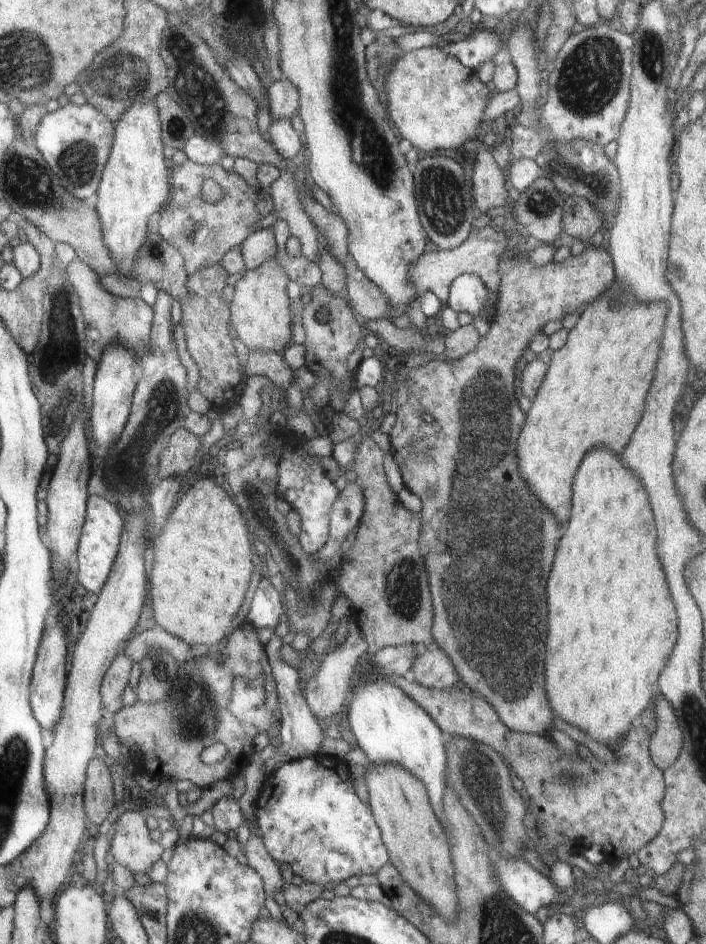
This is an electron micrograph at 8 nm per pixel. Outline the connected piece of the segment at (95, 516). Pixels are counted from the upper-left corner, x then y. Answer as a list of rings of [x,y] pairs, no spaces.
[[[90,495],[89,512],[82,533],[81,549],[78,550],[78,562],[76,563],[78,582],[88,592],[94,592],[94,594],[101,592],[102,586],[104,586],[106,578],[109,578],[117,560],[123,535],[124,522],[122,522],[116,506],[112,504],[112,499]]]

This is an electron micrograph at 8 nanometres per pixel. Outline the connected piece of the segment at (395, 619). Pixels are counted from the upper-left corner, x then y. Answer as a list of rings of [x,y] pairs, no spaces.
[[[365,433],[358,438],[350,475],[362,489],[364,508],[354,543],[342,556],[339,576],[320,578],[318,596],[312,606],[300,604],[300,598],[308,594],[306,588],[298,590],[294,586],[284,586],[290,629],[294,634],[304,630],[310,638],[306,655],[313,656],[312,643],[329,628],[332,606],[342,594],[350,600],[350,620],[356,622],[367,642],[367,656],[374,656],[386,647],[424,644],[428,648],[434,645],[429,573],[419,547],[421,514],[406,510],[388,485],[383,466],[384,455],[385,452],[374,439]]]

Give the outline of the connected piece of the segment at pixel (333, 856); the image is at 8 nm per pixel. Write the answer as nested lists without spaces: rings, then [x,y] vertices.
[[[319,752],[313,757],[301,758],[290,760],[282,763],[274,772],[270,772],[262,782],[261,793],[258,794],[258,798],[255,802],[255,820],[259,827],[259,834],[263,838],[264,846],[270,854],[270,858],[282,868],[282,864],[290,865],[294,876],[299,876],[306,880],[307,883],[316,883],[324,885],[326,883],[340,883],[344,881],[355,882],[363,874],[377,874],[378,870],[389,862],[388,851],[382,842],[381,832],[376,822],[374,822],[374,816],[367,804],[362,804],[358,795],[354,791],[353,784],[354,775],[351,773],[349,767],[343,759],[336,756],[328,756]]]

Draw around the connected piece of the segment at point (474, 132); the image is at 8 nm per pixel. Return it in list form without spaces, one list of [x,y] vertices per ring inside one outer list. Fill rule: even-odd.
[[[432,47],[408,51],[386,76],[384,90],[388,98],[390,122],[396,126],[400,136],[411,142],[417,150],[432,152],[456,149],[466,144],[468,139],[481,136],[480,124],[484,120],[484,110],[490,102],[491,92],[486,84],[478,79],[476,70],[466,68],[455,56]]]

